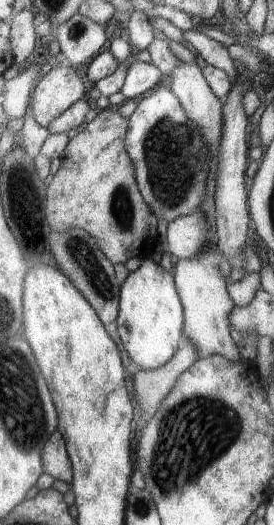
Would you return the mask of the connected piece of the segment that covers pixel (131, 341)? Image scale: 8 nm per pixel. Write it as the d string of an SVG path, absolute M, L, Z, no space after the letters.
M141 259L141 264L129 272L120 285L118 312L114 319L117 335L133 363L141 370L161 367L174 353L182 334L182 305L173 276L158 263Z

